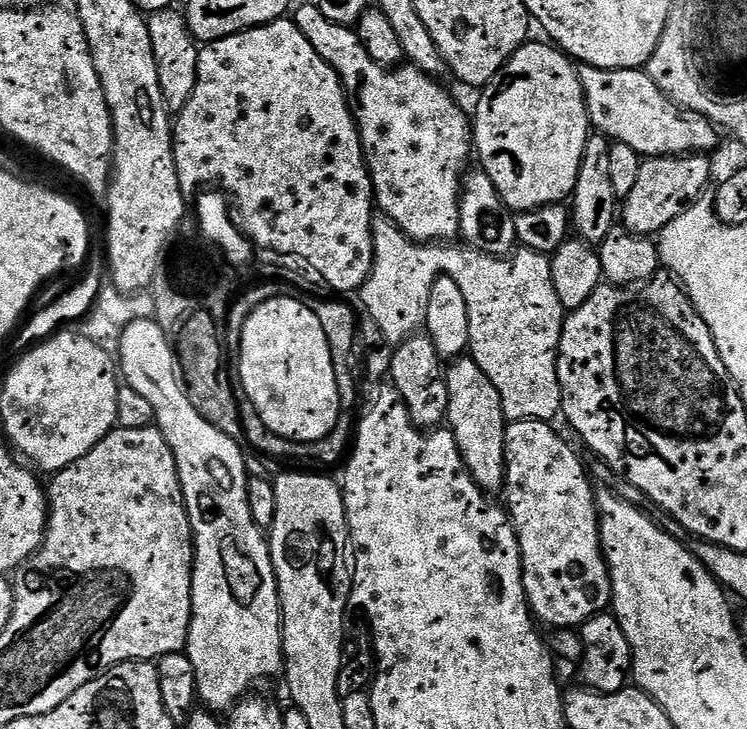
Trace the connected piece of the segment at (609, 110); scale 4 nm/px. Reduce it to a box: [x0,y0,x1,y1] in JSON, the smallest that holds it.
[580,64,721,158]

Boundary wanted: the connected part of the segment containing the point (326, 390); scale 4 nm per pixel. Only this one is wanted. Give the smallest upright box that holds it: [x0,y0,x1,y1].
[238,294,342,444]

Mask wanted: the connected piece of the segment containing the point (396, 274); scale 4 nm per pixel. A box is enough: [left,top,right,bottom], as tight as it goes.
[358,214,566,422]

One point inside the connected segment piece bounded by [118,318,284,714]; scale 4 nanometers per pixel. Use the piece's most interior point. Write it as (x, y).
(236, 638)

